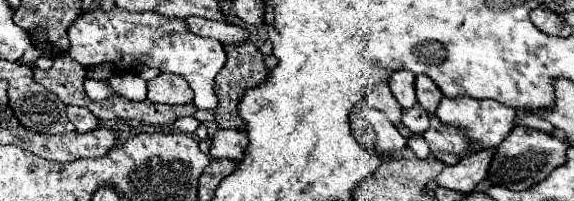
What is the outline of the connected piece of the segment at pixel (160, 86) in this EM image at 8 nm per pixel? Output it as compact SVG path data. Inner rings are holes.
M162 73L148 83L148 101L182 105L182 103L192 103L192 99L194 93L180 75Z

